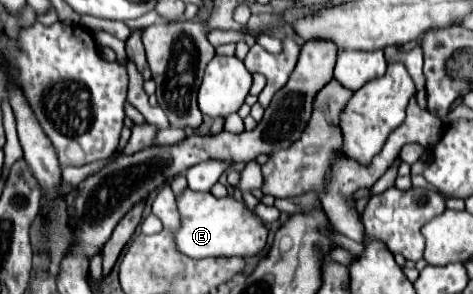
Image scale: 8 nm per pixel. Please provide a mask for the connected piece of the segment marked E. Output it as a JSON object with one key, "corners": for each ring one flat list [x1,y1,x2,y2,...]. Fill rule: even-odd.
{"corners":[[185,189,181,197,177,197,179,213,181,213,181,229,175,235,175,243,181,253,203,259,203,257,251,257,257,255,267,241,267,227,261,219,247,209,243,201,235,201,233,197,217,199,213,193,199,193]]}

